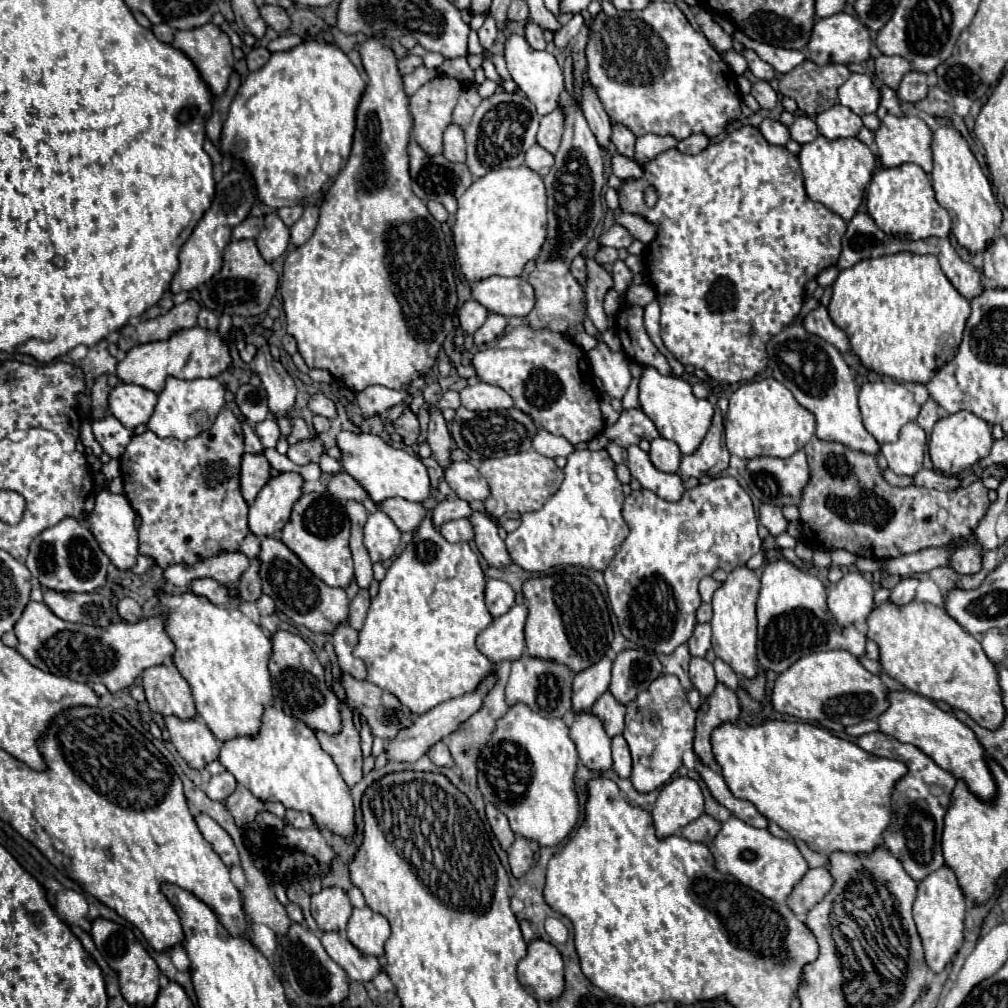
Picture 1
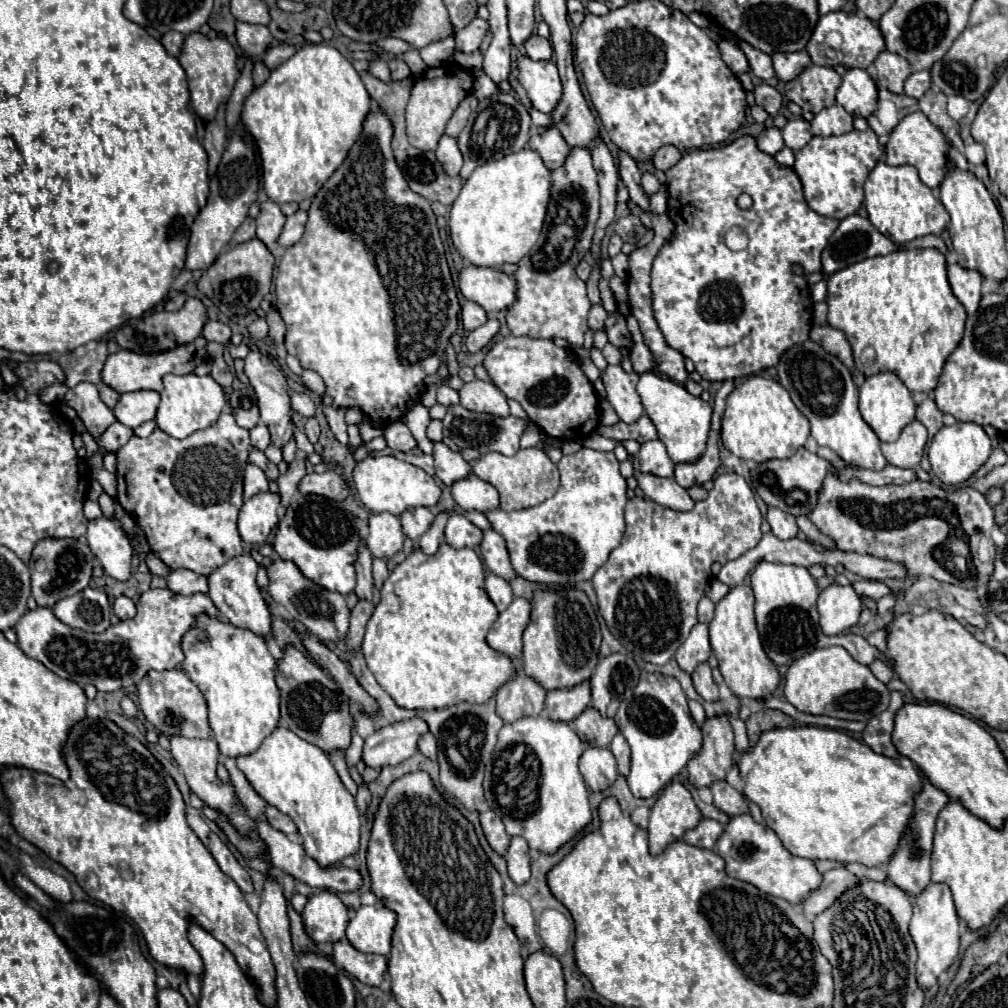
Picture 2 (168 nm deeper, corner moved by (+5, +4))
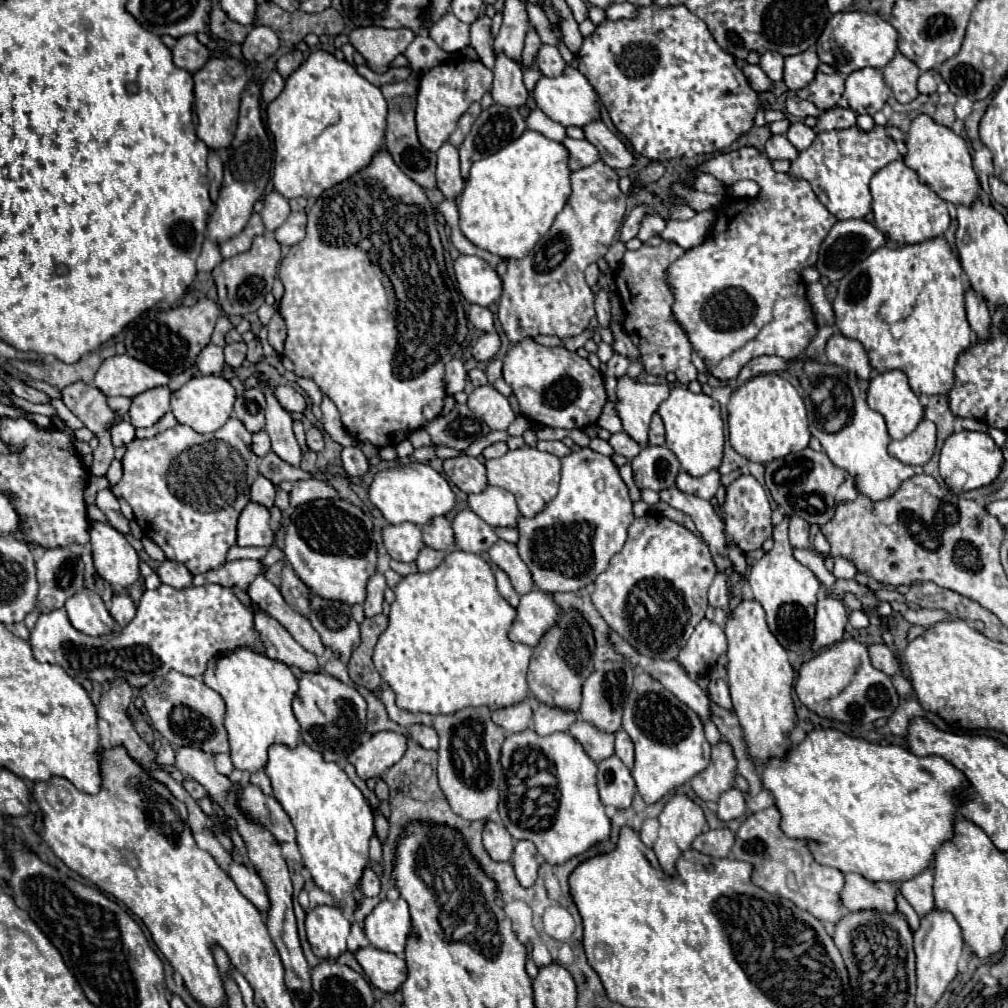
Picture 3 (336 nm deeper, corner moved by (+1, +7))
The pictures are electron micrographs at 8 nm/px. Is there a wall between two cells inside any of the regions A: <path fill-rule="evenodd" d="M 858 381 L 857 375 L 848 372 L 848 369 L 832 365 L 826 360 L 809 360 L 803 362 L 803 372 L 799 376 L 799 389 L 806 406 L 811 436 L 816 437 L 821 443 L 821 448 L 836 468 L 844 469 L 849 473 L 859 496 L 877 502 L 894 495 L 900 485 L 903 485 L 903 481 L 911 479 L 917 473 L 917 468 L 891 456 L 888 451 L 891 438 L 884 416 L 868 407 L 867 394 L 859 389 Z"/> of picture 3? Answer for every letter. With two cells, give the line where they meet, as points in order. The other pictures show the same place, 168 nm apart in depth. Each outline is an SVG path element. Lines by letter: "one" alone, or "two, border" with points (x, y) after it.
A: one

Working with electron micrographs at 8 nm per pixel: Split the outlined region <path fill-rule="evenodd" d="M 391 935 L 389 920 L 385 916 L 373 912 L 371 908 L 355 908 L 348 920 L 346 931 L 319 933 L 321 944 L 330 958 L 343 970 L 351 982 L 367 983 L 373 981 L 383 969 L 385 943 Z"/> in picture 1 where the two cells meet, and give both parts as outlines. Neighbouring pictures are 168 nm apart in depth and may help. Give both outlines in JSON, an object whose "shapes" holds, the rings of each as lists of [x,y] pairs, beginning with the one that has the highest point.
{"shapes":[[[[355,908],[348,920],[347,939],[362,954],[383,960],[385,943],[391,935],[389,920],[371,908]]],[[[344,931],[319,933],[319,937],[327,954],[345,970],[351,982],[367,983],[381,973],[382,960],[359,952]]]]}

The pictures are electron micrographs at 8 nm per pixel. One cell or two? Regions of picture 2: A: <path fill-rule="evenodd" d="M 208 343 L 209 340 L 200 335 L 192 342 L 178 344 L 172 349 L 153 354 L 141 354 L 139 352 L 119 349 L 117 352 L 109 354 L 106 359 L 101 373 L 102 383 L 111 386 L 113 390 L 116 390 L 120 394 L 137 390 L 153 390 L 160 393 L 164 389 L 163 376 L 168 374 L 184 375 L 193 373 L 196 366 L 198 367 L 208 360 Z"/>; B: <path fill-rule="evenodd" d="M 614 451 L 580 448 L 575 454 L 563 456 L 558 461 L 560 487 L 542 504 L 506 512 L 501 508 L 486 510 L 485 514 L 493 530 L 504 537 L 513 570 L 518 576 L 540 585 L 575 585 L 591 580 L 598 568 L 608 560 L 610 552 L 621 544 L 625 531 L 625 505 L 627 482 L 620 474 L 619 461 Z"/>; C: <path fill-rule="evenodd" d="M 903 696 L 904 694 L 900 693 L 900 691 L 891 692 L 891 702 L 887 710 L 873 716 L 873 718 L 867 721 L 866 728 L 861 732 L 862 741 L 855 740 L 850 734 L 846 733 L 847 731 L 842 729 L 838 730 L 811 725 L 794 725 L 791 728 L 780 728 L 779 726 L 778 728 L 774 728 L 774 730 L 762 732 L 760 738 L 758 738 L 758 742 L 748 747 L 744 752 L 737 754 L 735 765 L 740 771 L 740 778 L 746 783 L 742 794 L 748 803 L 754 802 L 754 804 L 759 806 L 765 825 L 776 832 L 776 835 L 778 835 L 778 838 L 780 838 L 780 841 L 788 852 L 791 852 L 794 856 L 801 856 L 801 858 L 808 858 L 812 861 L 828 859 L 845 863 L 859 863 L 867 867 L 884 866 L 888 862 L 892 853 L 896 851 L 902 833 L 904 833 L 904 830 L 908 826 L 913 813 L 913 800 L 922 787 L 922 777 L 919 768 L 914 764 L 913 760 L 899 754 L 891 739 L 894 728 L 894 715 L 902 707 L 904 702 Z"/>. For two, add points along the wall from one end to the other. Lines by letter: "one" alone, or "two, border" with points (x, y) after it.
A: one
B: one
C: two, border (862, 740), (873, 751), (883, 755), (901, 755)

